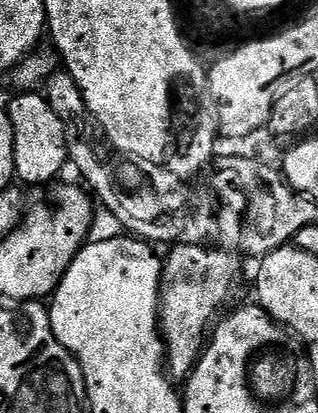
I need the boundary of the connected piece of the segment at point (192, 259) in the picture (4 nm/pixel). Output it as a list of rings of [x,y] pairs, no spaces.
[[[196,241],[175,244],[169,250],[172,252],[168,259],[166,255],[162,263],[158,322],[160,333],[164,336],[166,367],[171,378],[176,381],[187,380],[196,367],[206,346],[206,336],[217,318],[216,310],[227,301],[240,275],[242,259],[237,252],[216,245],[199,247],[198,244]]]

